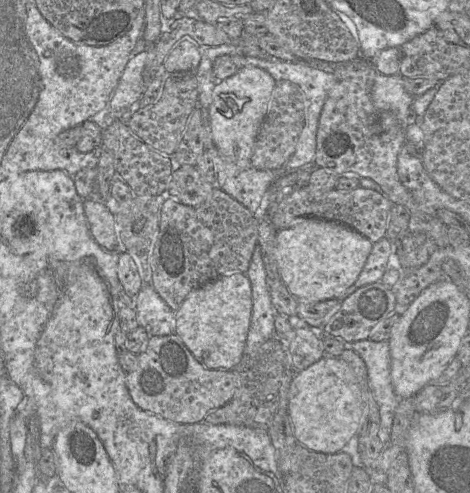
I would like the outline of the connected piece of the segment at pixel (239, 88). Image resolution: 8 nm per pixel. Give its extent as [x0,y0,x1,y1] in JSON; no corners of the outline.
[209,67,276,162]

